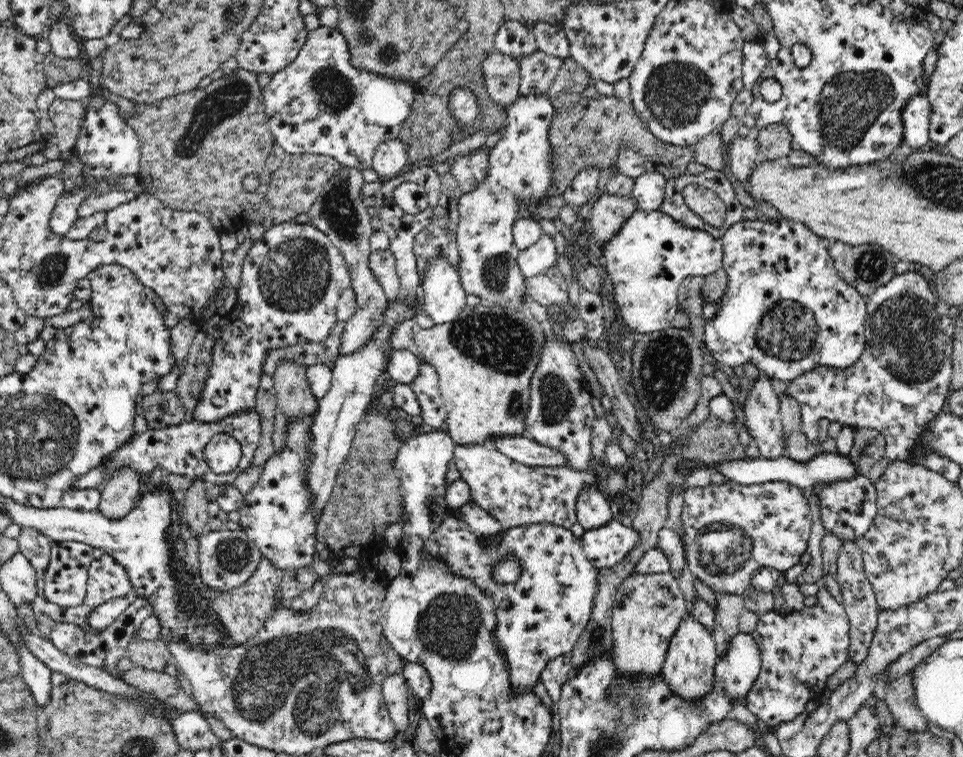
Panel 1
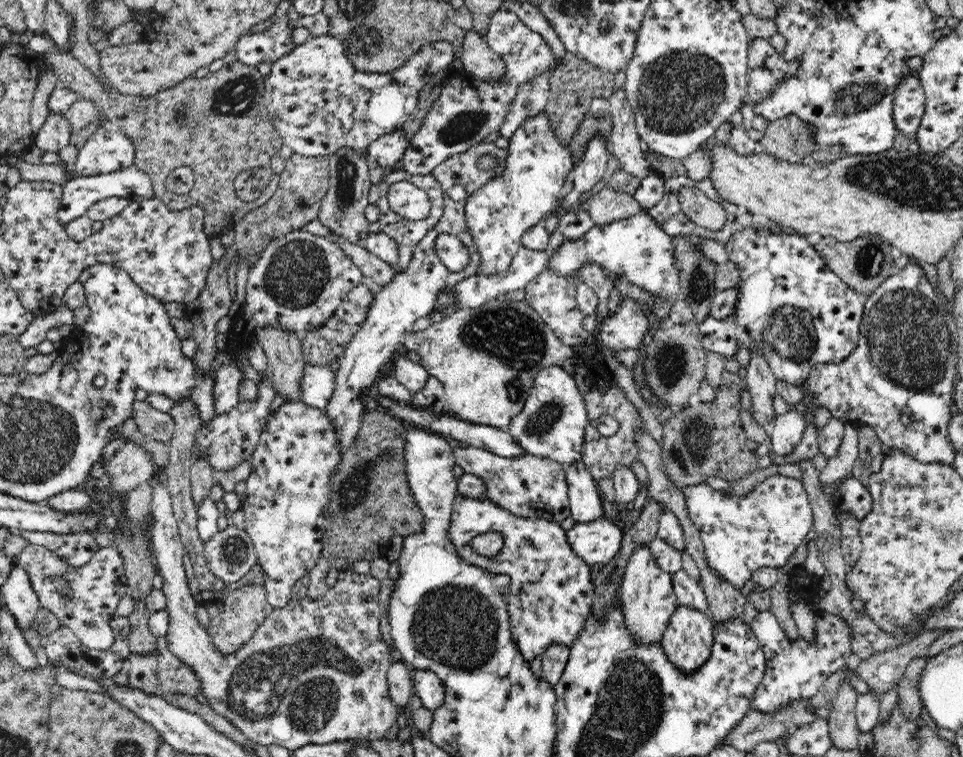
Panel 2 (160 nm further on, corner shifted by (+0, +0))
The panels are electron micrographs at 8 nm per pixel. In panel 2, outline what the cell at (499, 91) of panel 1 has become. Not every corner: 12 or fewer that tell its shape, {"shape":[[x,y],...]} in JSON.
{"shape":[[467,31],[458,59],[469,76],[498,80],[505,71],[486,39]]}

